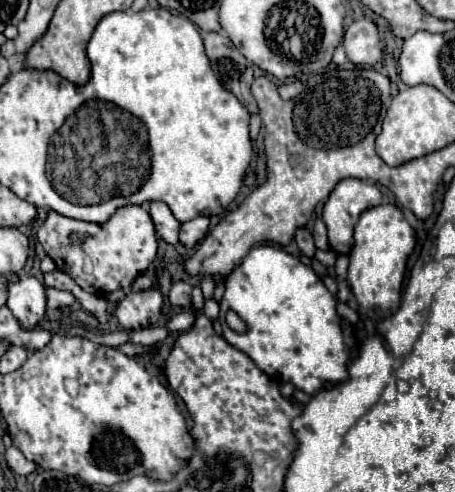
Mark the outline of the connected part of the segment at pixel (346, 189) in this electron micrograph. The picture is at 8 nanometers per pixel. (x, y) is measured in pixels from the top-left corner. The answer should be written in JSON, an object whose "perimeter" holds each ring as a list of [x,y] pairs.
{"perimeter":[[[342,179],[330,193],[322,219],[328,227],[330,249],[338,255],[348,255],[354,245],[354,225],[362,211],[380,205],[382,195],[376,185],[362,179]]]}

